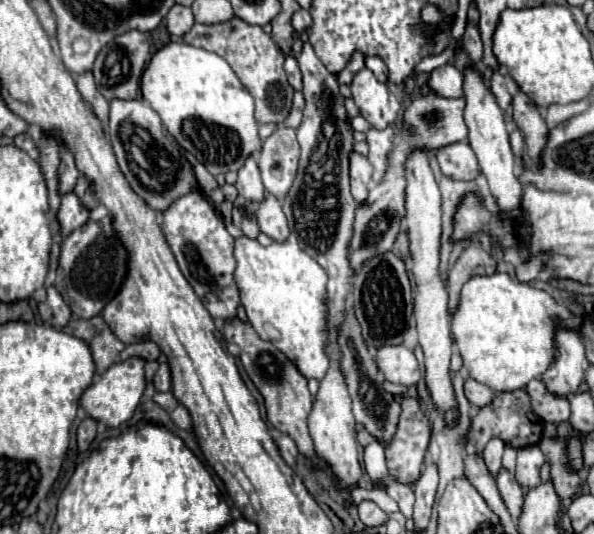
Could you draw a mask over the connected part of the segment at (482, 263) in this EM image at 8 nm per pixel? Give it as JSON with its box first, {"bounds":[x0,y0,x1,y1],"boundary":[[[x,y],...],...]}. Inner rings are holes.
{"bounds":[447,240,495,316],"boundary":[[[473,240],[469,246],[463,246],[459,258],[455,264],[449,268],[447,276],[447,288],[449,288],[449,316],[457,310],[459,304],[459,292],[463,284],[473,276],[473,274],[493,274],[495,272],[495,260],[489,252],[483,250],[481,242]]]}

